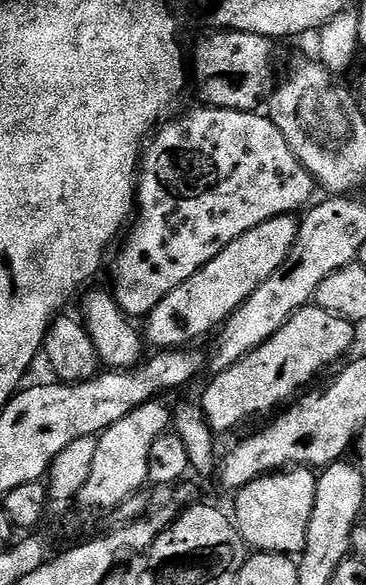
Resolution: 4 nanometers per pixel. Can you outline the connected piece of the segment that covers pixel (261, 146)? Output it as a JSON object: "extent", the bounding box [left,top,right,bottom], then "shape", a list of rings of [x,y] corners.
{"extent":[111,107,314,318],"shape":[[[200,107],[178,120],[166,119],[152,133],[141,154],[137,169],[135,215],[128,229],[129,237],[127,232],[120,241],[121,249],[120,244],[116,249],[117,261],[113,264],[111,285],[117,305],[130,318],[148,317],[167,298],[167,294],[171,294],[171,290],[187,282],[187,278],[207,266],[215,254],[247,230],[271,218],[300,213],[314,199],[313,175],[302,166],[299,158],[295,158],[295,154],[291,154],[287,138],[279,134],[279,126],[275,126],[268,115],[230,108]]]}

